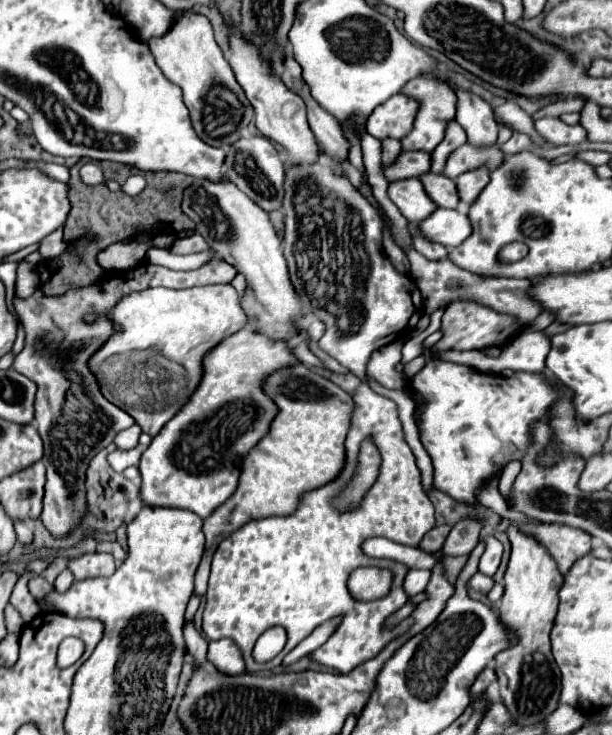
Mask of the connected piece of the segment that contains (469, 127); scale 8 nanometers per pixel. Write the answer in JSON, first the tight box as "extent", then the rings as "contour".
{"extent":[455,87,499,147],"contour":[[[455,87],[455,91],[457,91],[457,117],[455,117],[455,121],[465,129],[467,143],[473,147],[495,145],[499,125],[493,117],[491,105],[469,91],[461,91],[459,87]]]}

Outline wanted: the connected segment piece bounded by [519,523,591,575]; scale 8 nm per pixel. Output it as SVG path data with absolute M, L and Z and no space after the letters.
M521 523L519 531L535 537L555 559L561 575L569 571L569 567L591 551L591 535L585 531L565 527L565 525L543 525L543 523Z

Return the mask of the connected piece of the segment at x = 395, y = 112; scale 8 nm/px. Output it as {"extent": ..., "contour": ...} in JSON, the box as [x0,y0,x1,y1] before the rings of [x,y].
{"extent":[367,93,419,139],"contour":[[[397,93],[379,107],[375,107],[373,115],[367,121],[367,131],[377,139],[381,137],[401,139],[413,127],[417,111],[419,103],[413,97]]]}

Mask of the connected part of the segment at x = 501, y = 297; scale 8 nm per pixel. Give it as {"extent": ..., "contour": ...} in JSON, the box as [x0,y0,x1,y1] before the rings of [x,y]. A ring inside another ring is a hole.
{"extent":[405,249,541,325],"contour":[[[405,249],[409,261],[411,261],[411,277],[417,283],[421,297],[423,297],[423,309],[425,315],[433,315],[435,309],[445,309],[451,301],[459,301],[459,299],[469,299],[495,309],[501,315],[511,315],[519,325],[529,325],[539,313],[541,309],[531,303],[529,299],[525,299],[525,287],[529,285],[527,279],[505,279],[505,277],[483,277],[483,275],[475,275],[471,271],[465,271],[461,267],[457,267],[455,263],[451,263],[449,259],[443,261],[429,261],[425,259],[421,253],[417,251],[409,251]]]}

